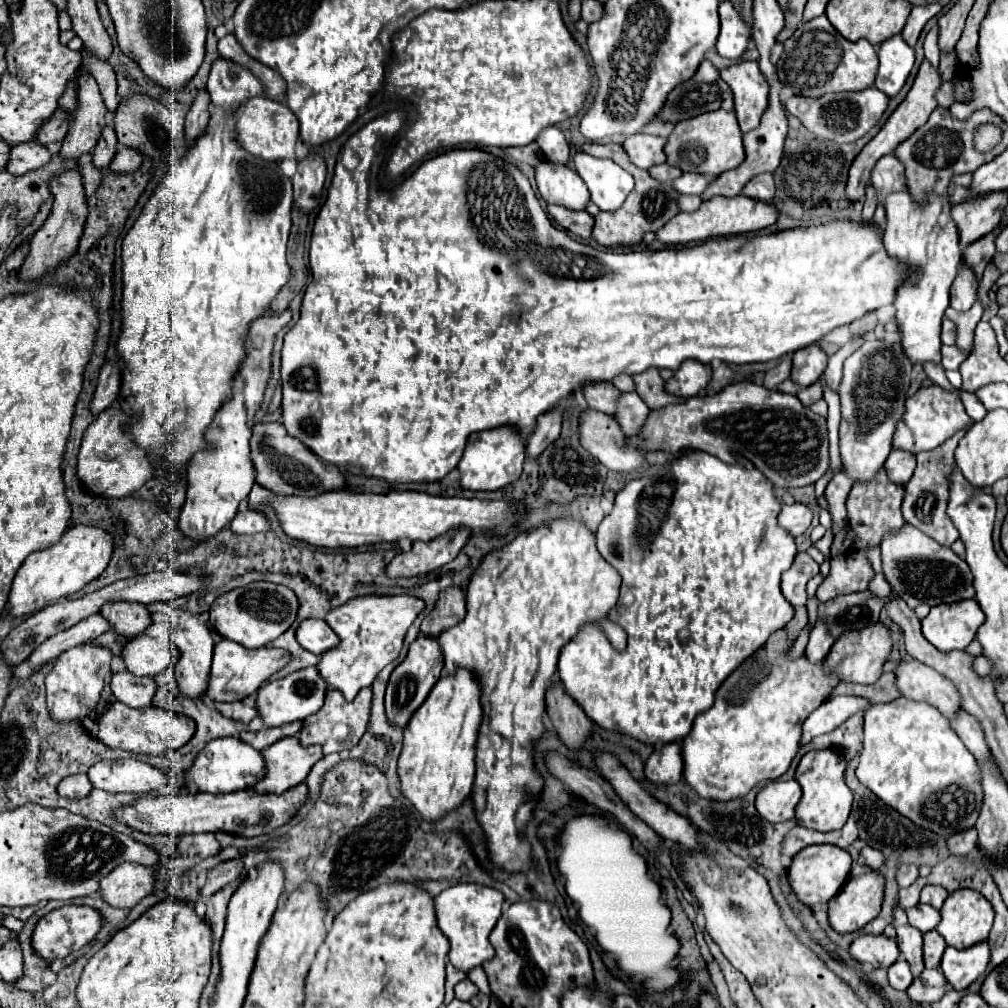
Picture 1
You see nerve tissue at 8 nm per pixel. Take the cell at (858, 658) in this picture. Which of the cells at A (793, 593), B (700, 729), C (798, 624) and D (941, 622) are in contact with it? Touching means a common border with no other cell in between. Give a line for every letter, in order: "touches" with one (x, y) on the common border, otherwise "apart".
A: apart
B: touches (829, 673)
C: apart
D: apart

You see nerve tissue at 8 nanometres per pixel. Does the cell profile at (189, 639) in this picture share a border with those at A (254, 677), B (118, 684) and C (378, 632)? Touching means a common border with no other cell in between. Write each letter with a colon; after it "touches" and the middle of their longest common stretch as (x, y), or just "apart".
A: touches (210, 671)
B: apart
C: apart

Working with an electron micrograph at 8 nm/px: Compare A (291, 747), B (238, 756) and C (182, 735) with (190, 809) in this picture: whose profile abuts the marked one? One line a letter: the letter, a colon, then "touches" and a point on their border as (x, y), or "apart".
A: touches (276, 792)
B: touches (225, 792)
C: apart

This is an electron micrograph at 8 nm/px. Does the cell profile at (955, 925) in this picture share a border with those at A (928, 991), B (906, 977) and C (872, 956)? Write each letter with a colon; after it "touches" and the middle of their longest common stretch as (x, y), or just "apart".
A: apart
B: apart
C: apart

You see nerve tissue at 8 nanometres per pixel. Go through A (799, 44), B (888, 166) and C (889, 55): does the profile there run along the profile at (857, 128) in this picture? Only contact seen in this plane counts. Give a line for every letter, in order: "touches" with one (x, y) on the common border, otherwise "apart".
A: touches (833, 92)
B: apart
C: touches (881, 90)

